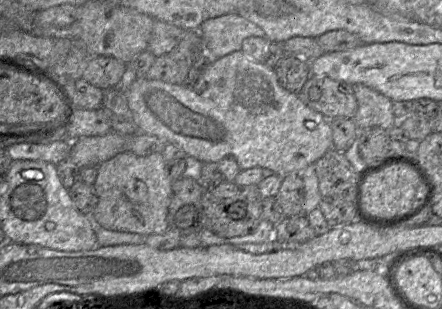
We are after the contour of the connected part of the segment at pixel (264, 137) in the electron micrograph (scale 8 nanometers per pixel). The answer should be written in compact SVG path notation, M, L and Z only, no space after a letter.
M241 50L212 60L192 85L170 84L142 77L135 78L124 93L137 133L157 136L202 163L218 163L226 157L232 157L240 170L259 167L279 175L300 174L333 149L329 120L305 105L297 93L284 89L279 84L274 69L250 59Z

